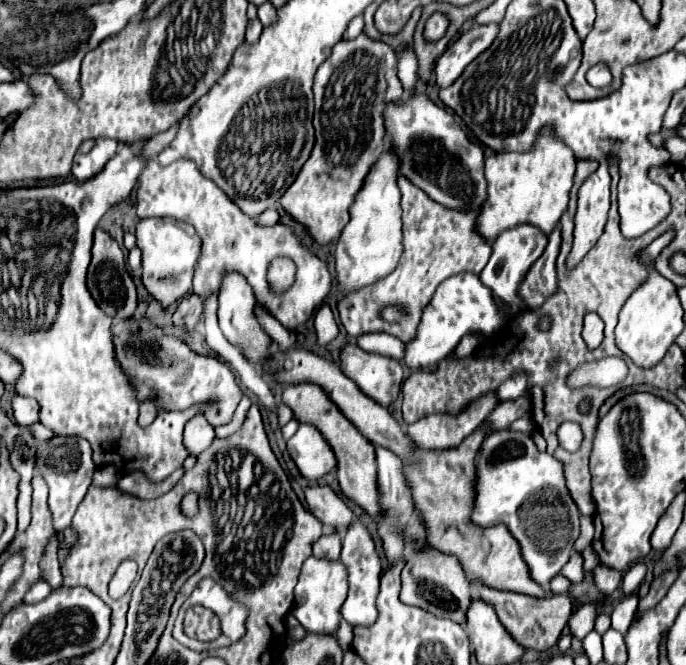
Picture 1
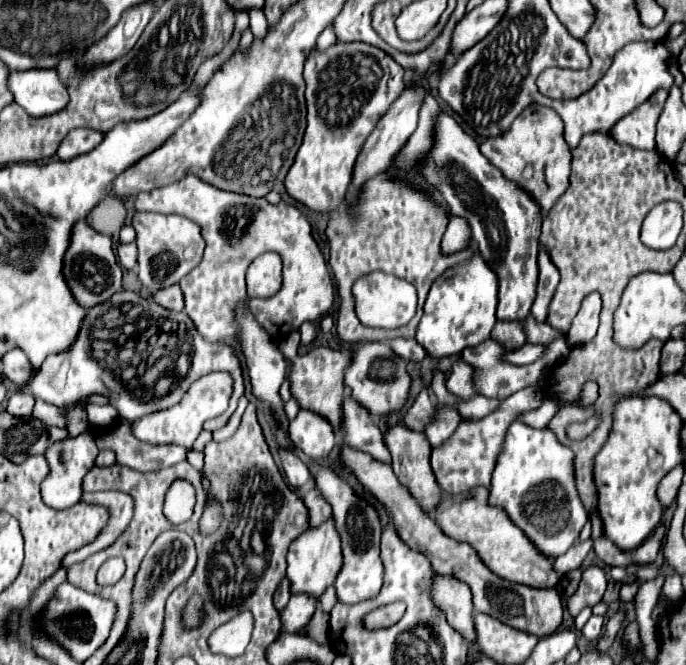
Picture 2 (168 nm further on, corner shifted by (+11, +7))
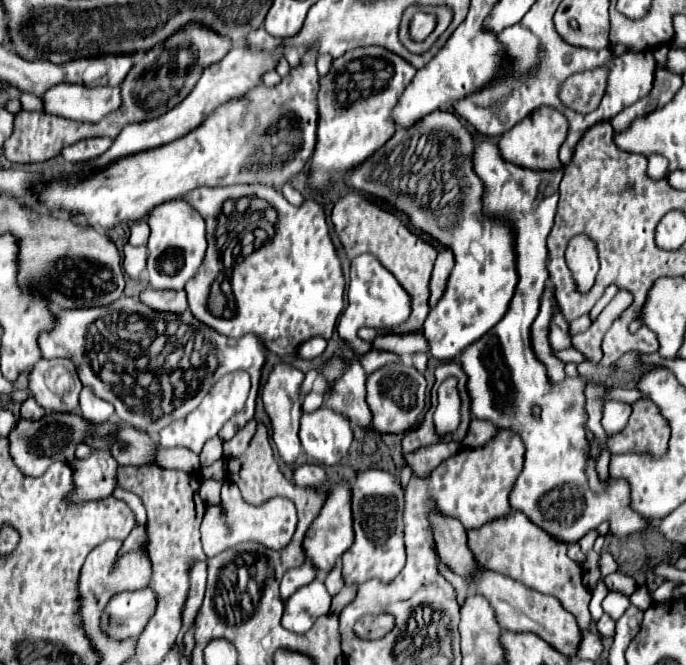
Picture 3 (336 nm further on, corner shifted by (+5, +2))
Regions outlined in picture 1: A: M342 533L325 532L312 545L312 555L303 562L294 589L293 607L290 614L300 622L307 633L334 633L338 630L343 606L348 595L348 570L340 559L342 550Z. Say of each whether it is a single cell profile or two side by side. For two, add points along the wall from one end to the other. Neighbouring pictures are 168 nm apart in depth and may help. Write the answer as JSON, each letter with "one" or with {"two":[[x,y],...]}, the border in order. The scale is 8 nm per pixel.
{"A":{"two":[[312,555],[326,558],[339,559]]}}

